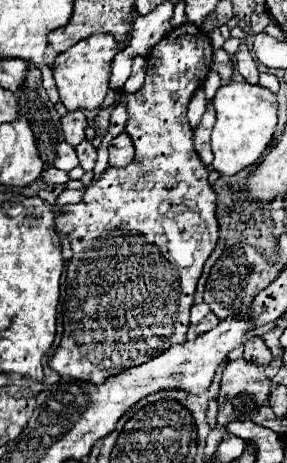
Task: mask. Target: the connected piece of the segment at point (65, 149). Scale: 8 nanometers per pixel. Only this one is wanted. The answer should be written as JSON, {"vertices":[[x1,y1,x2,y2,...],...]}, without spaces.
{"vertices":[[62,141,58,145,58,153,56,153,56,159,54,159,54,167,56,169,62,169,62,171,70,171,74,167,78,167,78,157,76,157,76,151,70,143]]}

